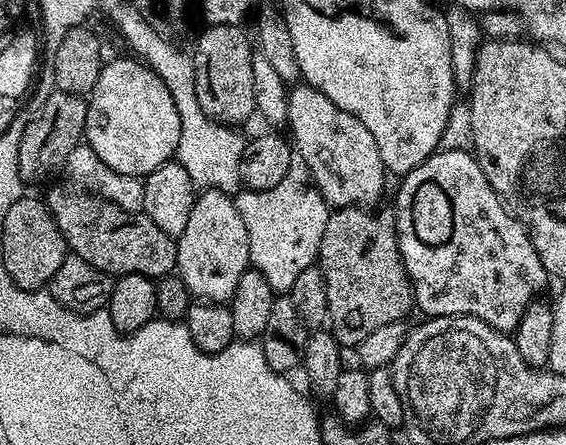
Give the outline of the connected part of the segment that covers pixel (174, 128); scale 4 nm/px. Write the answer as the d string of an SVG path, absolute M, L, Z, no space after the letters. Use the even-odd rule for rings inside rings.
M137 57L130 58L114 58L105 63L100 72L100 80L96 80L93 90L88 95L86 104L86 132L84 135L85 145L92 148L92 152L96 152L96 156L100 156L100 160L104 160L104 164L108 164L108 168L116 168L116 172L124 172L128 176L136 176L142 178L150 174L156 168L160 168L164 163L171 161L178 153L178 145L180 144L180 115L176 112L176 104L172 104L172 96L168 93L168 88L164 88L164 80L160 80L160 76L156 76L156 72L152 72L152 68L147 66L145 62Z

